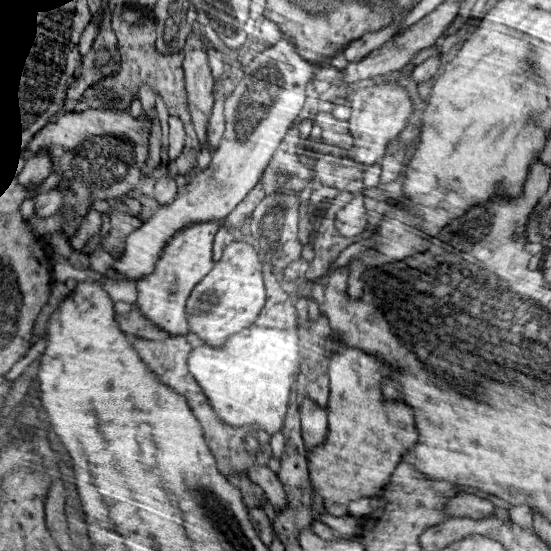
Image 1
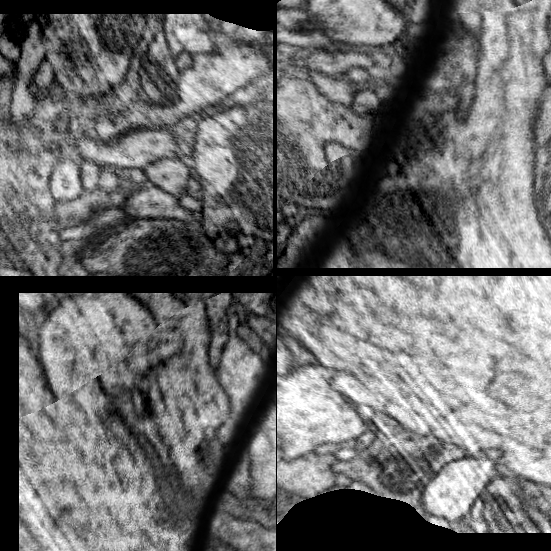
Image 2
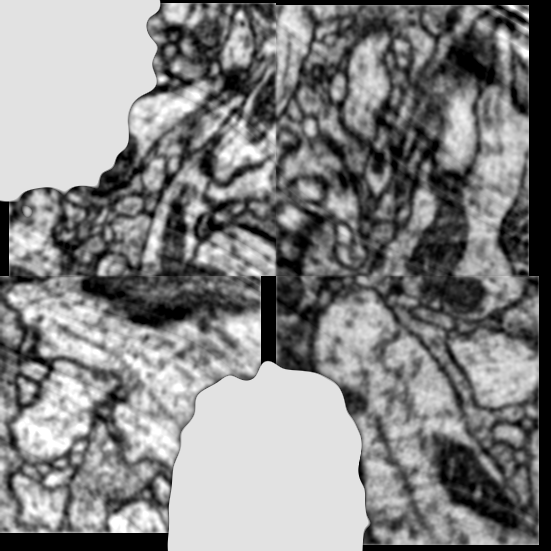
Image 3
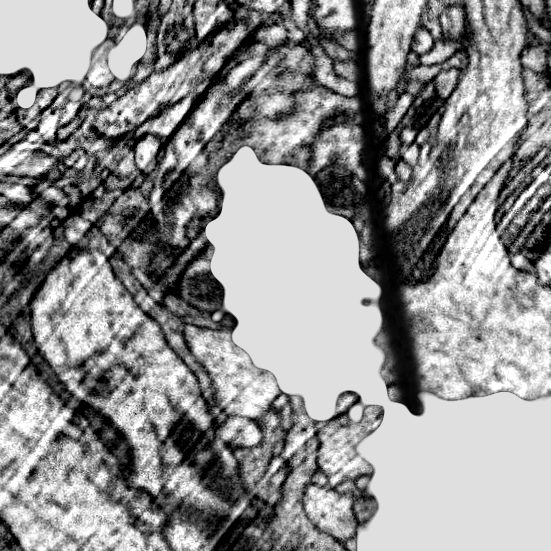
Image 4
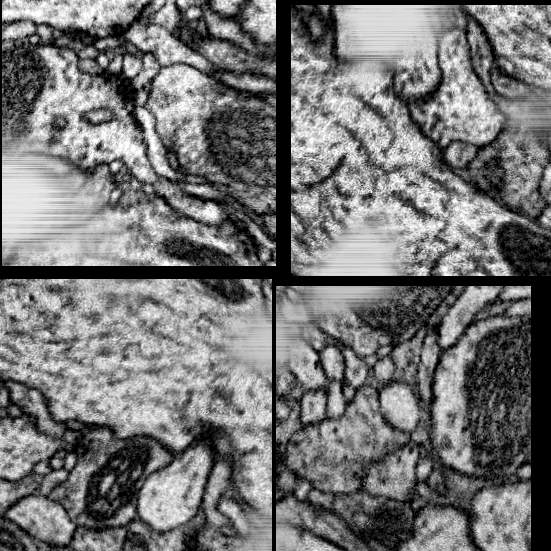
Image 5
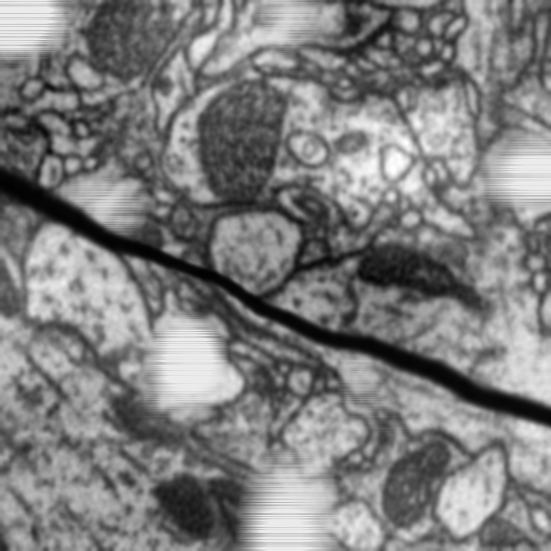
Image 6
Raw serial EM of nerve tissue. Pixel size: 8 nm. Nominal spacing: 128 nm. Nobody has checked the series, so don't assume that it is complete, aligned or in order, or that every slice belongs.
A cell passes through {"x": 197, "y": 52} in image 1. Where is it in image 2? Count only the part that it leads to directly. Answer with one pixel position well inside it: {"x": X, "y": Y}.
{"x": 187, "y": 29}

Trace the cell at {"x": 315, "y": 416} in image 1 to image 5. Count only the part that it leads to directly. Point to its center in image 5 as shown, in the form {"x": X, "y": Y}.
{"x": 0, "y": 399}

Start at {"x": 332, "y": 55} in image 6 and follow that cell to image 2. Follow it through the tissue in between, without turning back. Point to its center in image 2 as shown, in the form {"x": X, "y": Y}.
{"x": 314, "y": 41}

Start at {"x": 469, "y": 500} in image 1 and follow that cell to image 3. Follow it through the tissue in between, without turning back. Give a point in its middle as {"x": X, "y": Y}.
{"x": 163, "y": 493}

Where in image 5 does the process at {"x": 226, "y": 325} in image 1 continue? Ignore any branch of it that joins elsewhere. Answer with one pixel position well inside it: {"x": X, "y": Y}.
{"x": 512, "y": 525}

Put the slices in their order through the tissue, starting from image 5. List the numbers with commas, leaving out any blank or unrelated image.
5, 6, 2, 4, 3, 1

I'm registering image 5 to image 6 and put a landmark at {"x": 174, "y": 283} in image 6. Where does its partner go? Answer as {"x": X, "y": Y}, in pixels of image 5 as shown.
{"x": 460, "y": 25}

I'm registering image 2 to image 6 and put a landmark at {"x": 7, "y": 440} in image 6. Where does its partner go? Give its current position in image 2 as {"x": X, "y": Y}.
{"x": 70, "y": 491}

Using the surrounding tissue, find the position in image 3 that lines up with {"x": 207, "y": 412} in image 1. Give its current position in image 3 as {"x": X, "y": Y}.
{"x": 474, "y": 396}

